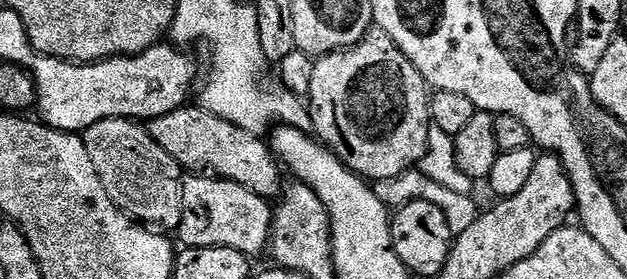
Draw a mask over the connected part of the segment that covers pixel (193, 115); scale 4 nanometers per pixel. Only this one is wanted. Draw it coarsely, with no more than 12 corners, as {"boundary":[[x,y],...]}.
{"boundary":[[198,104],[146,128],[193,175],[269,200],[281,167],[261,135]]}

